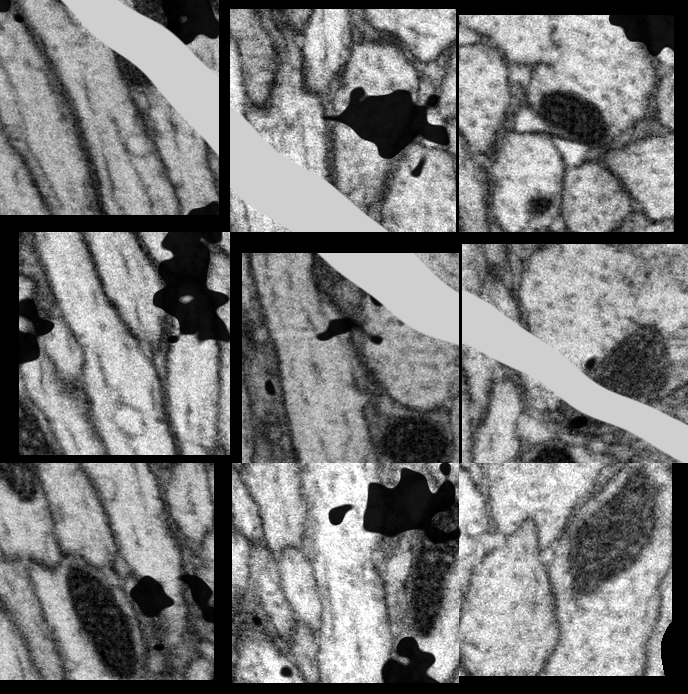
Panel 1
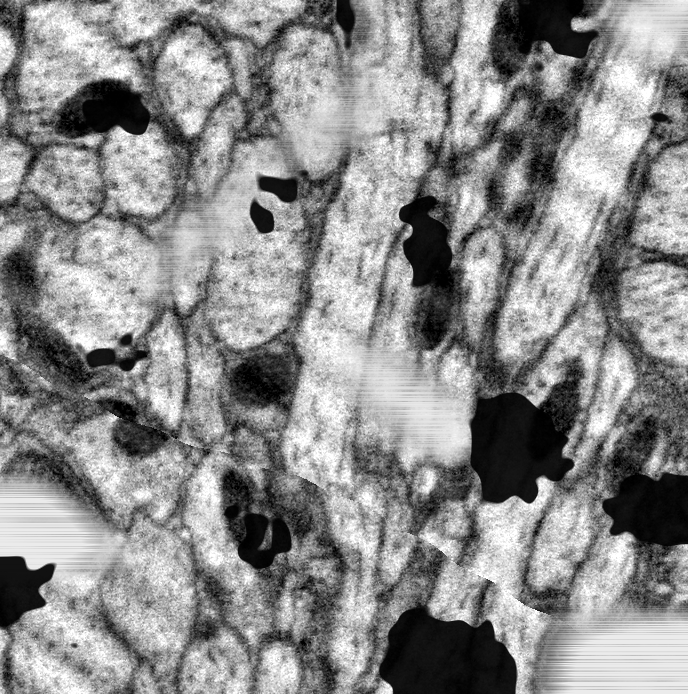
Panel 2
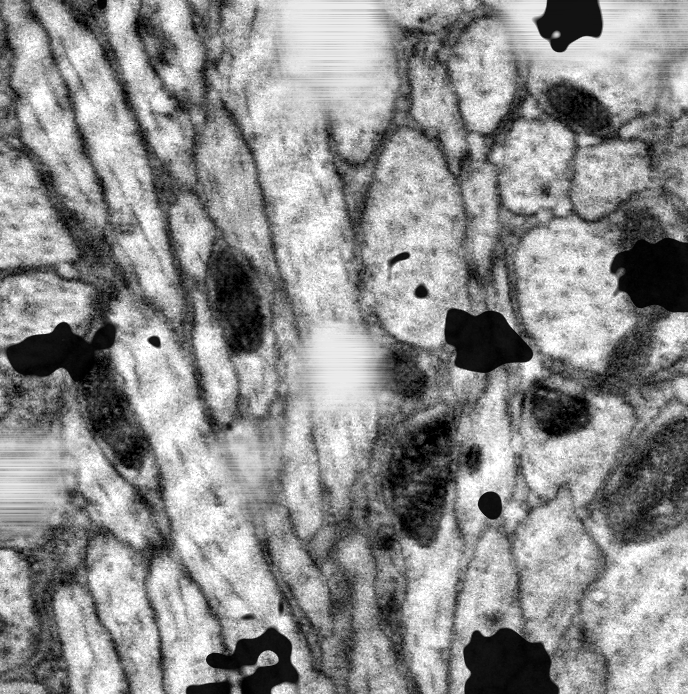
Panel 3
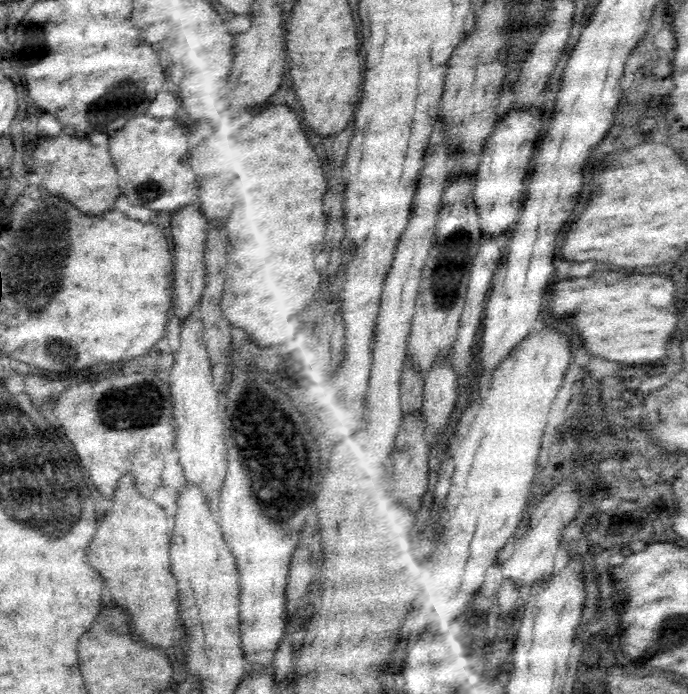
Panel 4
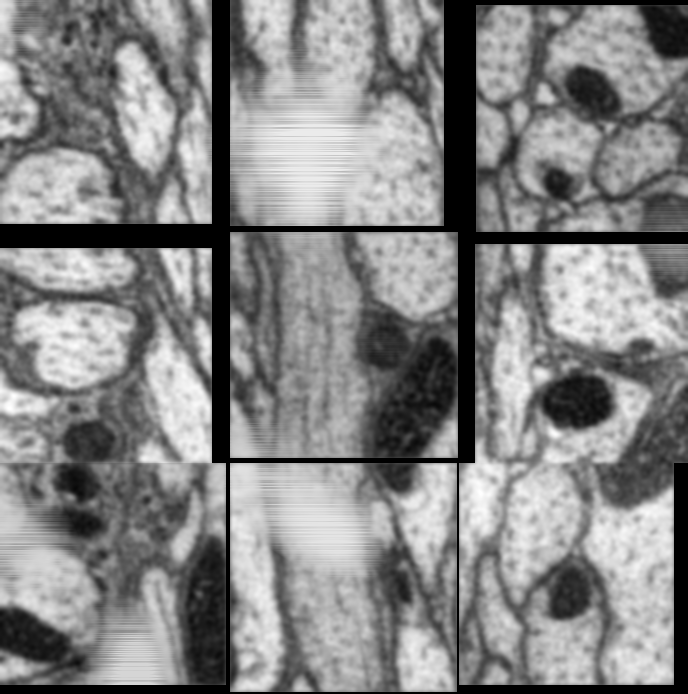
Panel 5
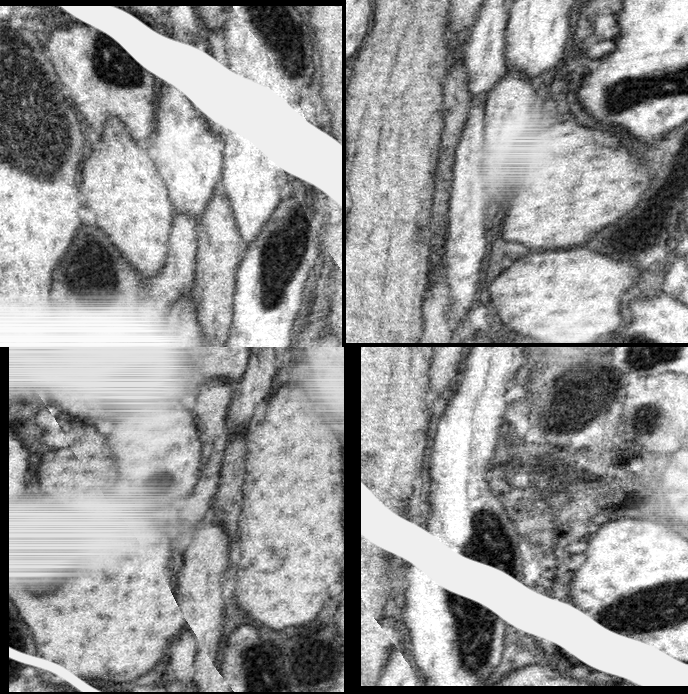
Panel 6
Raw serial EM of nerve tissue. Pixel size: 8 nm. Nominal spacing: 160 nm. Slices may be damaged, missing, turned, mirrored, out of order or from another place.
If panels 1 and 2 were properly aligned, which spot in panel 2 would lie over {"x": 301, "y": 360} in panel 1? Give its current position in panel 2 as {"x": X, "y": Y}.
{"x": 362, "y": 302}

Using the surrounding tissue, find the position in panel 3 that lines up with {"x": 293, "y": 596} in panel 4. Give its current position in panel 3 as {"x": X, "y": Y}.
{"x": 397, "y": 589}

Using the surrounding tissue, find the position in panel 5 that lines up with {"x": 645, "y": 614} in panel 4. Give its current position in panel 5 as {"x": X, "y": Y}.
{"x": 36, "y": 611}

